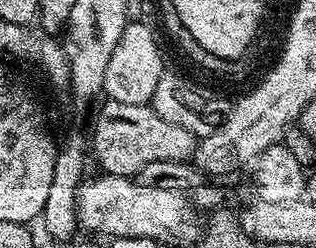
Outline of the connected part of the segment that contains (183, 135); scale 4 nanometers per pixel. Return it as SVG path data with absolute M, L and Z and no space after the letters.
M109 100L103 104L96 117L96 126L90 130L90 153L96 156L107 176L132 179L146 163L159 160L184 163L195 153L198 138L184 127L166 123L166 119L152 110L151 104L131 105Z

